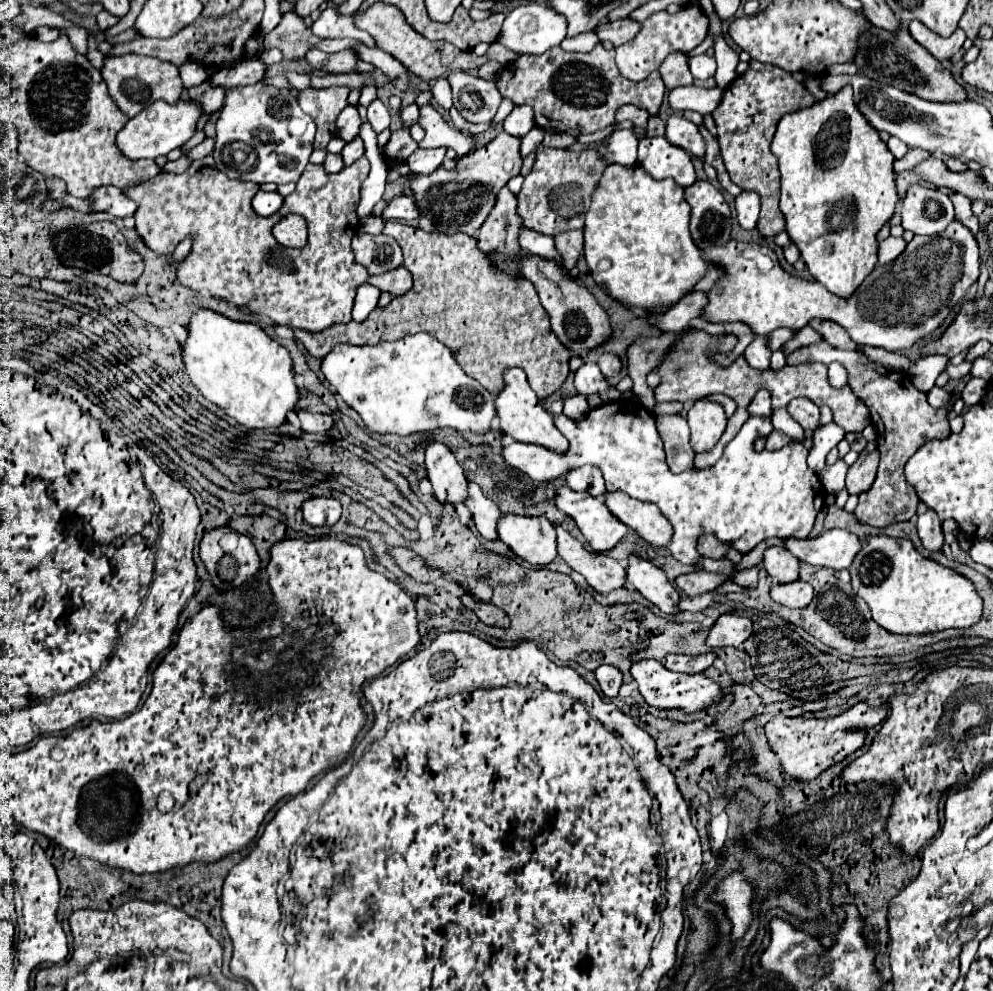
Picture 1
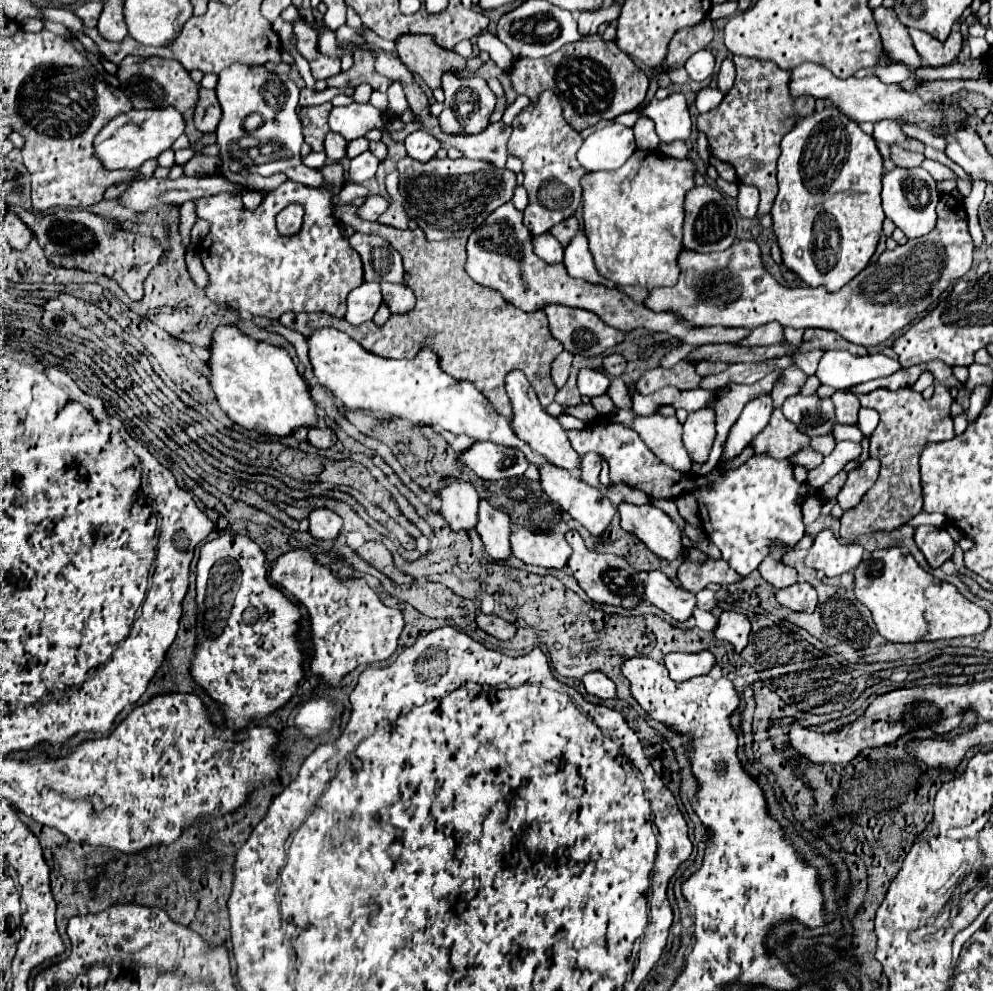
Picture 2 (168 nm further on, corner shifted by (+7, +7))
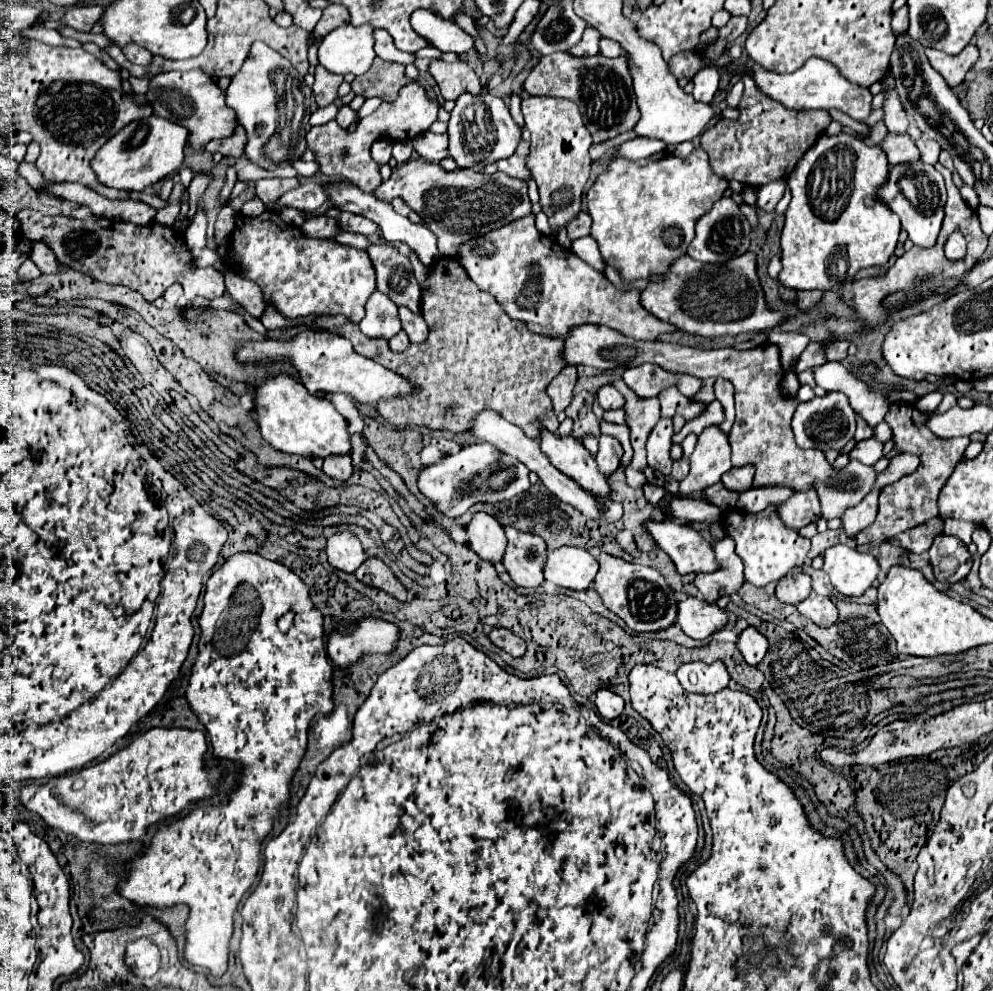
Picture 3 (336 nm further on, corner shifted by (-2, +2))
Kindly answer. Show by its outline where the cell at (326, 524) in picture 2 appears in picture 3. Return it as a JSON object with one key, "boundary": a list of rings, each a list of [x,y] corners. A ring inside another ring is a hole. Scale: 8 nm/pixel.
{"boundary":[[[348,531],[332,535],[328,539],[326,553],[328,553],[328,563],[344,573],[354,573],[366,561],[366,553],[360,541]]]}

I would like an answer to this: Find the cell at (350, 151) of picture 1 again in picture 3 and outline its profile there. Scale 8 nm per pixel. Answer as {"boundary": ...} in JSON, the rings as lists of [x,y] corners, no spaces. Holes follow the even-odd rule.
{"boundary":[[[378,139],[374,145],[372,145],[372,159],[378,163],[378,165],[386,165],[392,157],[392,139]]]}

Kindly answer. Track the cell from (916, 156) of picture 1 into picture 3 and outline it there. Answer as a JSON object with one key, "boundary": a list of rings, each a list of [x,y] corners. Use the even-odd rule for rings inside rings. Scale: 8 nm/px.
{"boundary":[[[918,139],[918,141],[916,141],[916,147],[920,149],[920,159],[922,159],[924,163],[934,165],[934,163],[938,161],[940,145],[938,145],[934,139]]]}

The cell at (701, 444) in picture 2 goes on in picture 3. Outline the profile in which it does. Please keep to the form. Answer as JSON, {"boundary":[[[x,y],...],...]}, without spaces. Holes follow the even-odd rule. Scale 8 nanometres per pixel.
{"boundary":[[[706,427],[700,437],[694,453],[690,455],[690,473],[680,483],[684,493],[704,491],[706,487],[720,481],[724,473],[732,469],[730,463],[730,443],[728,437],[718,431],[718,427]]]}

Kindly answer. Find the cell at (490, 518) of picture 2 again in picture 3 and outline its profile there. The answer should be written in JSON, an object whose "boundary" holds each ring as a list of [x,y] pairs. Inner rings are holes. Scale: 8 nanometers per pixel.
{"boundary":[[[504,527],[508,537],[504,567],[518,587],[540,587],[544,583],[546,543],[532,533],[520,533],[514,527]]]}

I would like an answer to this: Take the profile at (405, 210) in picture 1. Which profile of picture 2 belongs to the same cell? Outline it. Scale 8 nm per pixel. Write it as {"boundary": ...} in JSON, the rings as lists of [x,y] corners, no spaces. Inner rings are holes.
{"boundary":[[[377,194],[377,196],[367,196],[365,204],[359,208],[359,214],[361,214],[361,218],[365,218],[365,220],[377,220],[387,208],[389,208],[389,200],[383,198],[381,194]]]}

